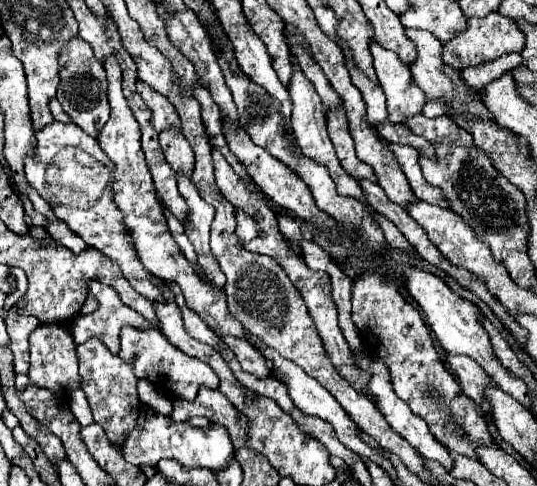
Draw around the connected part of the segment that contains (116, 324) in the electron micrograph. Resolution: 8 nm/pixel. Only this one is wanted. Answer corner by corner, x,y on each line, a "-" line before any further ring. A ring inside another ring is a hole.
98,280
88,282
90,294
98,302
98,310
94,314
84,314
74,320
72,324
72,336
76,344
86,342
88,338
96,336
100,338
114,354
120,350
120,328
124,324
134,328
152,328
150,322
146,322
138,312
130,310
120,298
118,292
112,286
106,286

